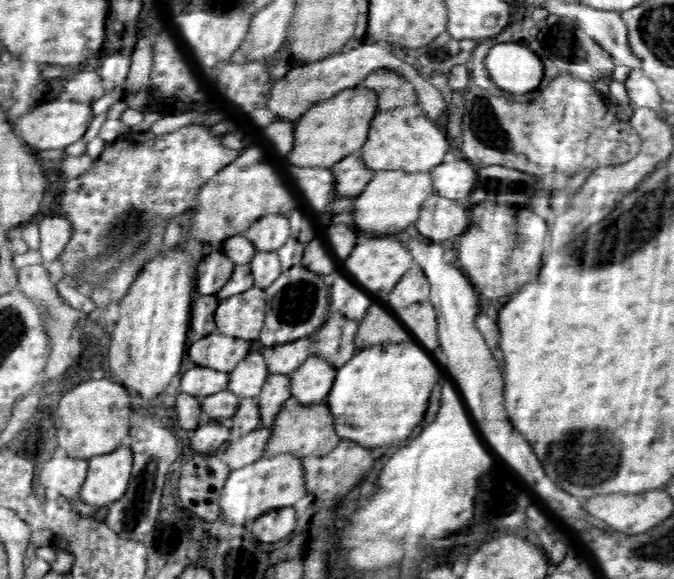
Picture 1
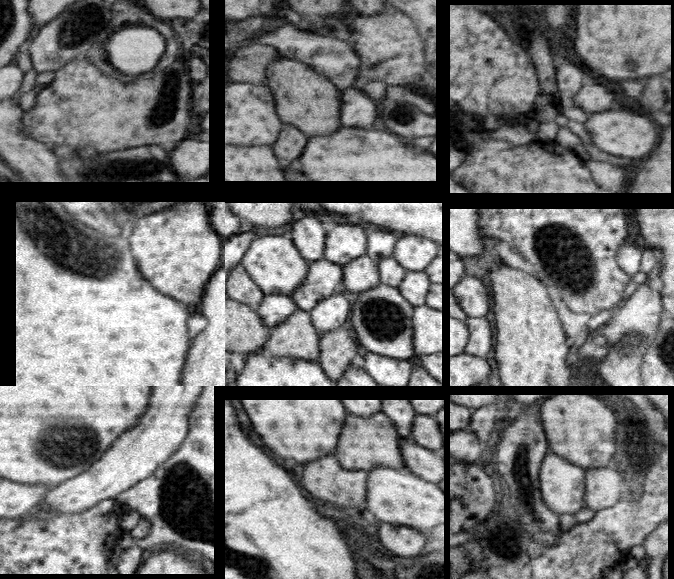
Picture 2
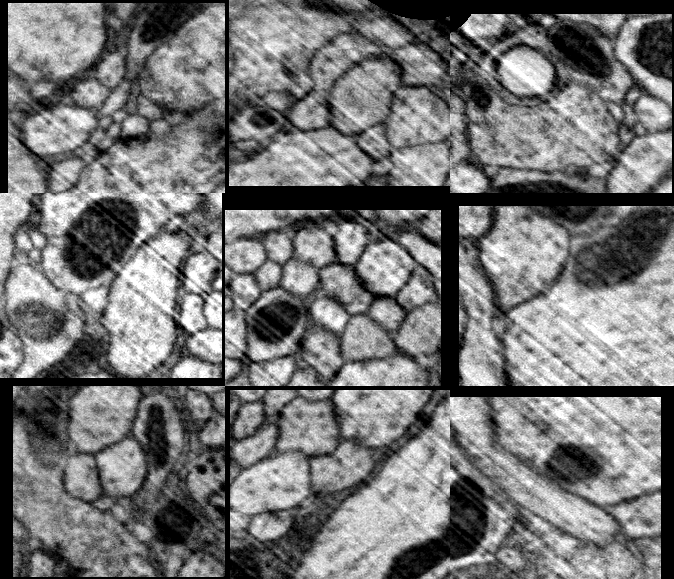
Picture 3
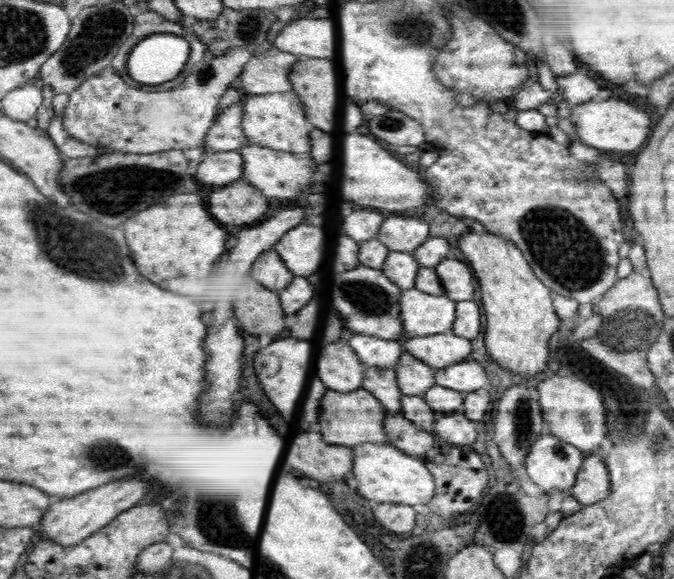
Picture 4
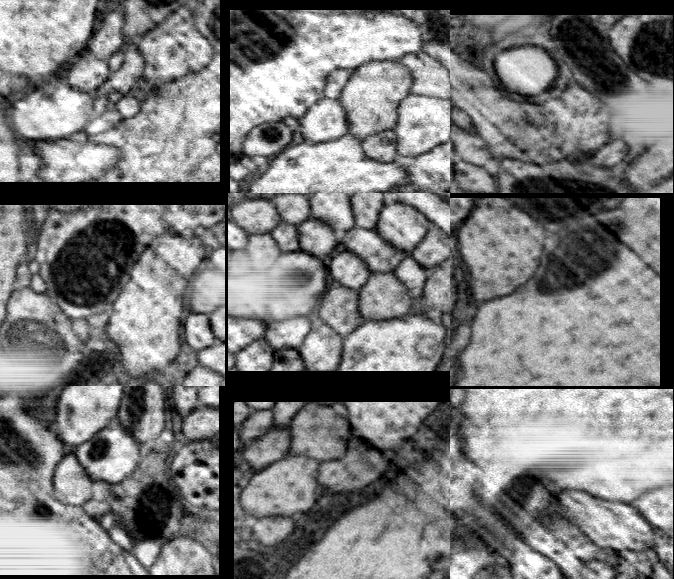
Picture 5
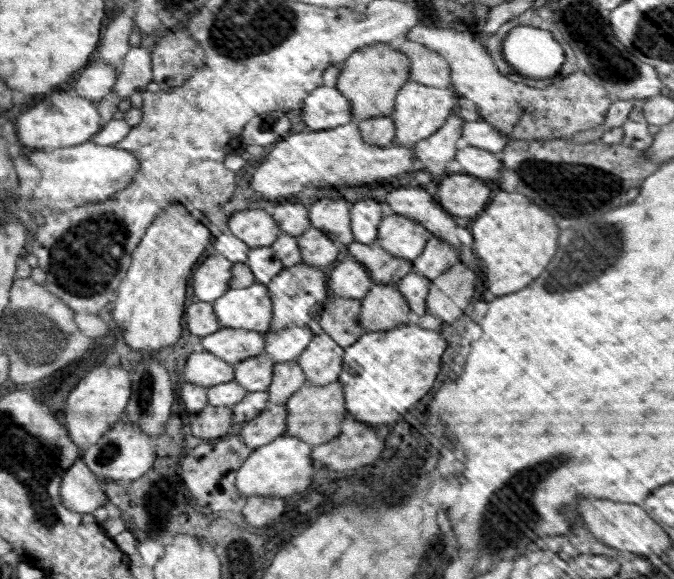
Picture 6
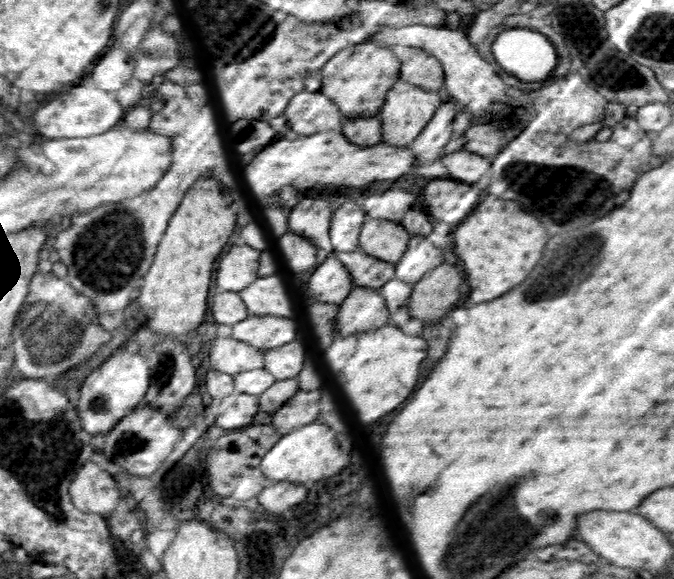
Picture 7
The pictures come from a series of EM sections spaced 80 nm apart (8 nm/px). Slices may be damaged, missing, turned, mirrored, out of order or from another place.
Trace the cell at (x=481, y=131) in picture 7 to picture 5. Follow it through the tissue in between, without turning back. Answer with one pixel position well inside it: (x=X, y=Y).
(x=469, y=148)

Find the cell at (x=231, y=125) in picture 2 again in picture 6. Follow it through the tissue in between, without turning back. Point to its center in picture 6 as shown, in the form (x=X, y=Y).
(x=420, y=111)

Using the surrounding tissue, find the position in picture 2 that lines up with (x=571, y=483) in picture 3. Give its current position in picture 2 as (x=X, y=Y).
(x=78, y=466)

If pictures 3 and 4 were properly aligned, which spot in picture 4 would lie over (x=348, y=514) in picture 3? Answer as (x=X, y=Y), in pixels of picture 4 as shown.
(x=316, y=509)

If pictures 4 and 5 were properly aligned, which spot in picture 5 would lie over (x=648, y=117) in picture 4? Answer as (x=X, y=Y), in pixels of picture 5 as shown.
(x=13, y=106)

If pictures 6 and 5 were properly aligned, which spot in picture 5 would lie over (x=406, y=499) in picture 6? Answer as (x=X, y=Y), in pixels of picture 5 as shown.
(x=414, y=514)

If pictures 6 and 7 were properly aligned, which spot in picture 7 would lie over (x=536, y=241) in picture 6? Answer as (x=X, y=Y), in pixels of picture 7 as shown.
(x=522, y=246)

